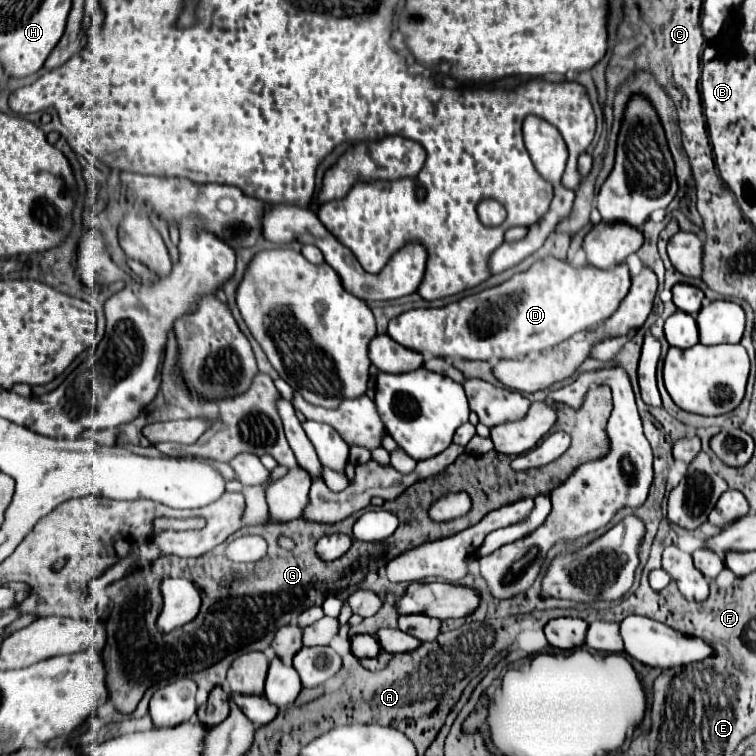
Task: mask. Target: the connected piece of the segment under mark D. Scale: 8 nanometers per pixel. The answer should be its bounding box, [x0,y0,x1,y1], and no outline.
[388,256,630,360]

